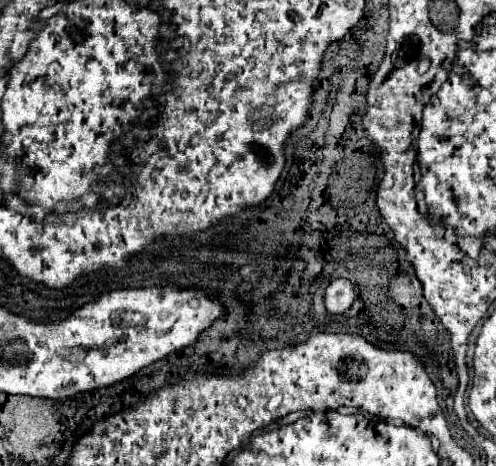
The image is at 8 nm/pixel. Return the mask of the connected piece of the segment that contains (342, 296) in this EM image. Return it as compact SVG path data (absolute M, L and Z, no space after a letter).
M338 278L338 280L332 280L330 286L326 288L326 310L334 310L334 314L344 314L352 302L356 298L356 292L354 292L354 286L344 280L344 278Z

